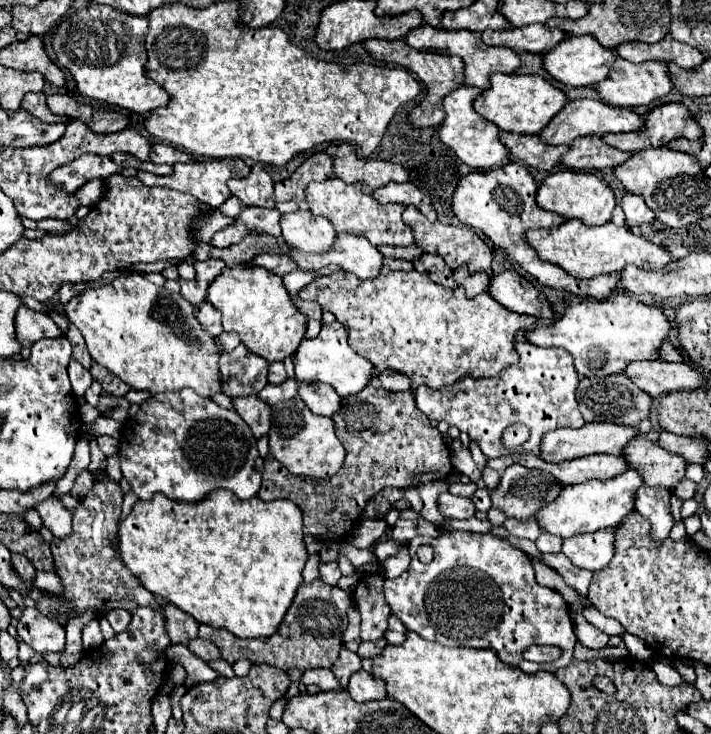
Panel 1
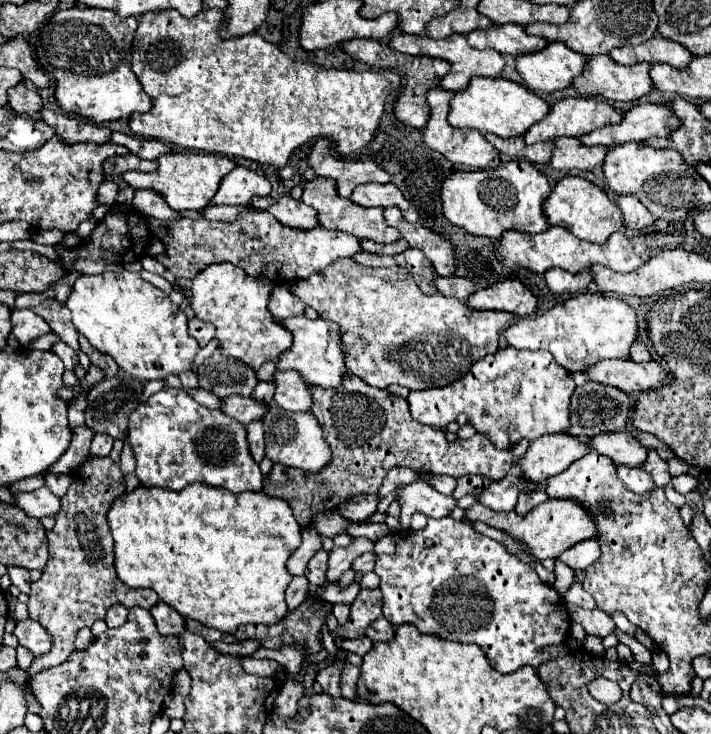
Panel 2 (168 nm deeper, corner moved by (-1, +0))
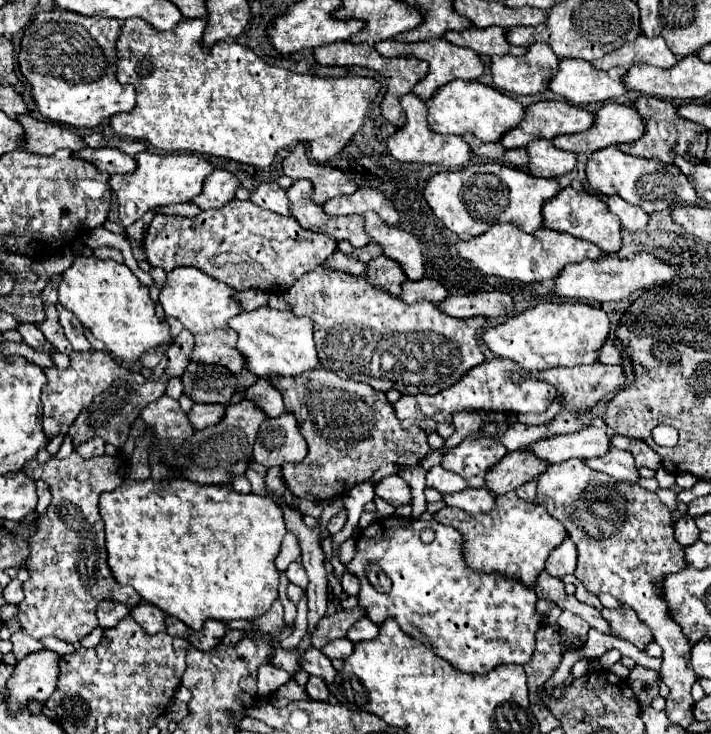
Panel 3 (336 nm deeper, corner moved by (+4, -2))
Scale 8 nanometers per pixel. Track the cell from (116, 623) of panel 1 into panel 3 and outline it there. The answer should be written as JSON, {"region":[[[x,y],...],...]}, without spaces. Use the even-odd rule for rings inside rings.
{"region":[[[102,601],[102,603],[98,605],[98,611],[96,611],[102,629],[114,627],[114,625],[116,625],[120,619],[124,619],[128,613],[130,613],[128,607],[122,605],[122,603],[118,603],[118,601]]]}

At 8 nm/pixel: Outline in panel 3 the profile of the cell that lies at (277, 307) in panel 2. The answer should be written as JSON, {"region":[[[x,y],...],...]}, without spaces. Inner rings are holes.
{"region":[[[248,289],[248,291],[238,291],[236,299],[242,303],[244,311],[256,311],[260,307],[268,307],[268,293],[260,289]]]}

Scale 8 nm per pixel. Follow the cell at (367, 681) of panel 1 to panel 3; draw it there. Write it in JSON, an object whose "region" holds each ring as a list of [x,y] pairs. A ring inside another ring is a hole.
{"region":[[[314,647],[308,649],[308,653],[304,653],[304,657],[300,659],[300,665],[308,675],[322,677],[328,685],[334,685],[338,671],[334,669],[332,661],[320,649],[314,649]]]}

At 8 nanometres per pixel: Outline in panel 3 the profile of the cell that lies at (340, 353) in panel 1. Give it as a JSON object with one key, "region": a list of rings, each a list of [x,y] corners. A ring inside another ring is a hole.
{"region":[[[270,307],[244,311],[232,321],[228,321],[232,329],[238,331],[238,349],[246,357],[246,369],[256,377],[298,377],[306,371],[320,367],[320,357],[314,343],[314,329],[308,317],[296,317],[290,311],[276,311]]]}

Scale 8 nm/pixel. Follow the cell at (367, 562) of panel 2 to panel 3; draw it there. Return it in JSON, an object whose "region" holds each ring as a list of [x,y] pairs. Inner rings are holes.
{"region":[[[344,569],[340,583],[342,583],[342,589],[344,589],[348,595],[356,595],[356,593],[360,591],[360,579],[356,579],[356,575],[350,573],[348,569]]]}

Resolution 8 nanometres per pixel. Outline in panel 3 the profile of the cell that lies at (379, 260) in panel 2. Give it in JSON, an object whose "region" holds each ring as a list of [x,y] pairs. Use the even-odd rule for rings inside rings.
{"region":[[[336,251],[332,257],[328,257],[328,263],[324,263],[324,265],[330,269],[340,269],[346,273],[356,273],[356,275],[364,275],[368,269],[368,263],[362,263],[356,257],[346,255],[342,251]]]}

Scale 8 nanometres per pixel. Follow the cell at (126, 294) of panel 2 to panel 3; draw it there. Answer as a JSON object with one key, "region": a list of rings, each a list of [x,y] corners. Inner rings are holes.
{"region":[[[76,257],[72,267],[62,273],[58,295],[60,303],[72,311],[98,341],[106,345],[104,351],[122,363],[138,363],[142,355],[160,347],[168,351],[176,341],[170,333],[170,325],[156,317],[148,287],[142,285],[126,265],[116,261]]]}

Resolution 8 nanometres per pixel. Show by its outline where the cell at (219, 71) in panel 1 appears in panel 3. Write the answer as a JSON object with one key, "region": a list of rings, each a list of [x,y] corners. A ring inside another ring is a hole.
{"region":[[[140,17],[126,19],[116,43],[118,81],[136,87],[136,109],[118,113],[110,119],[120,137],[130,137],[154,145],[162,153],[190,151],[234,159],[252,167],[266,169],[280,149],[292,149],[300,141],[310,147],[312,159],[326,163],[342,153],[346,143],[362,127],[380,83],[372,77],[316,77],[298,75],[262,61],[252,49],[240,43],[218,41],[214,47],[202,45],[206,19],[182,19],[174,31],[156,31]]]}

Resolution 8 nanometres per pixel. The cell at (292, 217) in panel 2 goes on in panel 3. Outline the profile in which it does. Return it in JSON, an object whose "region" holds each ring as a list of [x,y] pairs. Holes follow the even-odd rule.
{"region":[[[264,183],[250,195],[252,203],[258,203],[262,209],[274,211],[278,215],[292,215],[290,211],[290,199],[286,191],[278,183]]]}

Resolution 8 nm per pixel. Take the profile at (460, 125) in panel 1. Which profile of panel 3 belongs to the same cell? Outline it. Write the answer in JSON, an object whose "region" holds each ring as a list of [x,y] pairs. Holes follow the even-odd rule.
{"region":[[[408,93],[400,99],[404,111],[406,111],[406,125],[402,129],[398,129],[390,139],[388,139],[388,151],[394,159],[398,161],[412,161],[412,163],[434,163],[434,165],[442,165],[446,169],[458,171],[470,165],[472,159],[472,149],[470,145],[458,137],[458,135],[438,135],[428,127],[428,105],[426,101],[422,101],[418,95]]]}

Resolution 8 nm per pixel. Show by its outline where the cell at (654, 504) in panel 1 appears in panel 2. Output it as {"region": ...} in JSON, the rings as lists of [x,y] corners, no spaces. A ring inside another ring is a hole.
{"region":[[[617,465],[617,475],[625,483],[625,487],[629,487],[629,491],[633,491],[637,495],[645,495],[655,487],[655,483],[653,483],[651,475],[645,471],[645,467],[621,467],[621,465]]]}

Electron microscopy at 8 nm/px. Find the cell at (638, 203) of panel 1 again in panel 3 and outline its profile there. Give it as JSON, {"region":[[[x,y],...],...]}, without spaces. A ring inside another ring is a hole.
{"region":[[[612,195],[608,197],[608,209],[620,217],[622,227],[628,231],[638,231],[648,225],[648,213],[644,213],[640,207],[626,203],[624,199]]]}

